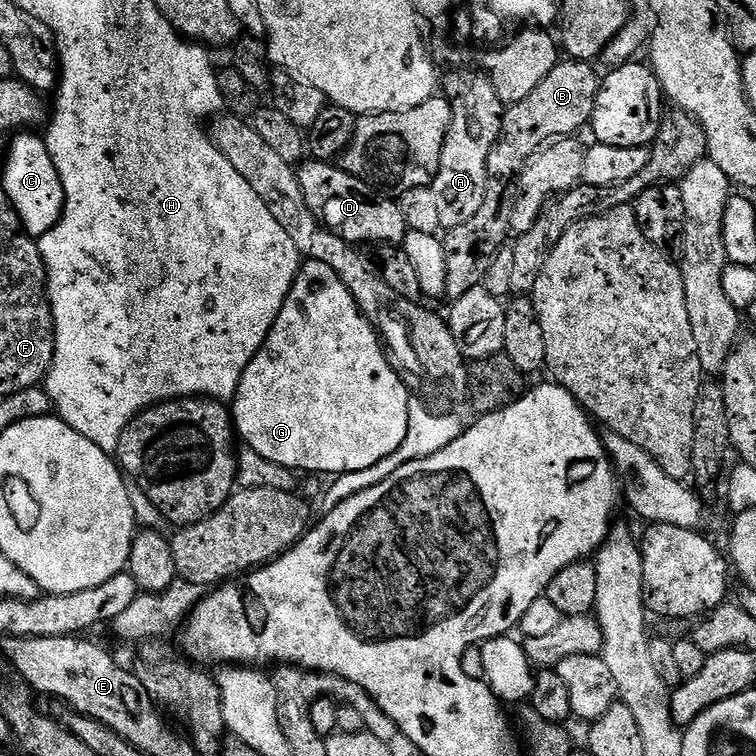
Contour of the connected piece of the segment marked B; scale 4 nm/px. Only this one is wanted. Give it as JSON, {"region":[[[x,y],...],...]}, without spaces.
{"region":[[[561,59],[560,63],[554,66],[554,70],[550,70],[550,74],[546,74],[546,78],[542,78],[542,83],[527,98],[522,98],[522,102],[511,105],[505,111],[500,137],[496,139],[496,144],[492,147],[492,153],[488,159],[488,178],[493,185],[504,184],[507,180],[515,181],[521,170],[524,169],[525,162],[539,148],[551,144],[553,140],[575,137],[576,131],[583,124],[585,127],[591,121],[596,105],[596,95],[600,89],[600,80],[592,68],[595,67],[586,60]]]}

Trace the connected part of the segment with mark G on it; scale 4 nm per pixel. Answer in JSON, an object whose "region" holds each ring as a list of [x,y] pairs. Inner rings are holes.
{"region":[[[304,260],[300,266],[300,273],[296,275],[294,286],[286,298],[266,342],[260,347],[258,354],[250,362],[250,366],[246,366],[246,370],[242,374],[242,382],[231,401],[230,411],[234,421],[235,435],[247,447],[258,450],[258,454],[262,454],[262,458],[270,458],[270,462],[278,462],[278,466],[286,466],[299,470],[301,473],[303,473],[302,471],[312,472],[308,474],[318,474],[314,472],[341,474],[354,470],[366,470],[370,466],[382,462],[382,458],[394,454],[406,438],[410,390],[404,385],[404,376],[392,369],[392,364],[388,361],[388,356],[384,353],[384,348],[380,345],[380,340],[372,328],[375,328],[373,321],[361,312],[360,307],[354,302],[350,290],[346,290],[342,278],[338,278],[338,274],[334,274],[334,270],[330,270],[330,266],[326,266],[326,262]]]}

